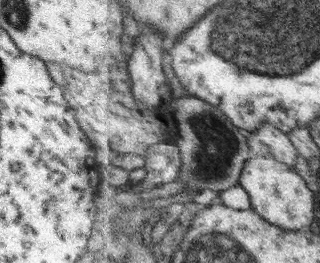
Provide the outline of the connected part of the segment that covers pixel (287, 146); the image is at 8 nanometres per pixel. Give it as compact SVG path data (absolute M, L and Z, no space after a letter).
M264 123L256 133L251 133L248 143L252 153L257 156L274 155L276 159L292 168L298 163L300 153L289 135L270 123Z

